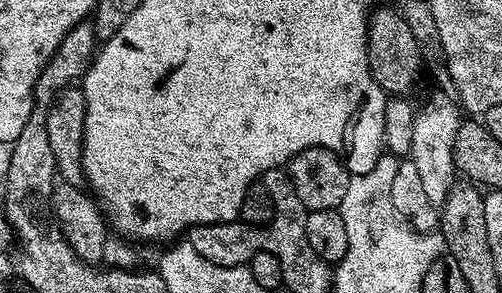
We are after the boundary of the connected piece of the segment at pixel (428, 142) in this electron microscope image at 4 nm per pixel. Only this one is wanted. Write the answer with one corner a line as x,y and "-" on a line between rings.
440,91
427,101
424,109
420,108
415,114
413,123
413,147
409,154
409,160
417,166
417,172
425,190
429,203
436,207
442,207
449,191
457,183
457,170
453,159
453,143
461,124
461,109
454,100
446,97

